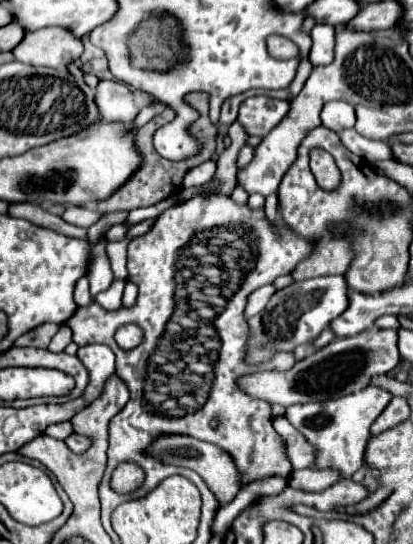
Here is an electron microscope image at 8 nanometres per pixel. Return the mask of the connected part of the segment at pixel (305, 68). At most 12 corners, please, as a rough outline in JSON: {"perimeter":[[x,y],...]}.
{"perimeter":[[309,57],[299,59],[293,83],[273,91],[273,98],[291,101],[311,74]]}

